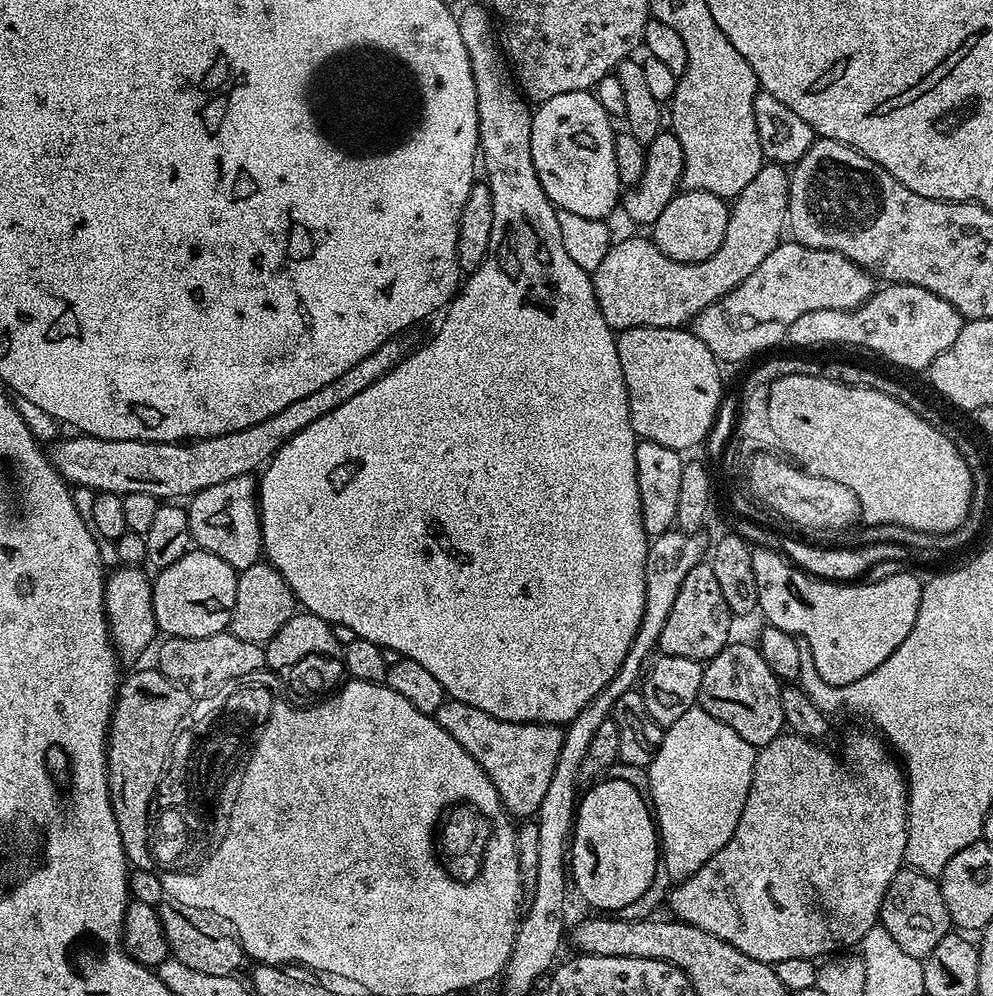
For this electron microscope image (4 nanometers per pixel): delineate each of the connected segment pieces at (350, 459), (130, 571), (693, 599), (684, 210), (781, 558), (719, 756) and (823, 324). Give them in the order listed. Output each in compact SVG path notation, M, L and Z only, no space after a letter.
M472 4L463 13L459 13L460 33L462 43L466 45L466 54L470 54L470 70L474 74L474 90L478 94L478 134L480 135L480 151L482 157L482 172L486 177L486 183L490 194L494 198L494 227L490 230L490 250L488 256L463 281L462 287L452 297L443 313L444 321L436 332L436 337L429 342L425 348L409 351L408 357L401 364L391 368L378 382L366 386L362 394L354 394L342 406L330 410L318 422L310 422L306 430L294 434L288 443L282 445L266 467L258 476L258 503L260 506L260 533L264 539L263 555L267 563L277 568L286 578L290 590L296 595L297 605L305 612L313 612L318 618L322 618L327 624L333 625L342 623L354 630L359 639L369 640L383 646L389 653L399 654L405 660L418 662L425 670L430 670L438 682L442 682L445 693L451 699L458 702L466 702L466 706L478 706L478 710L486 710L494 718L502 718L502 722L518 722L519 724L554 724L566 726L586 705L595 698L618 674L618 666L622 666L622 658L626 658L626 650L630 650L630 642L634 642L634 634L642 622L642 610L646 606L646 582L644 581L644 567L646 566L646 554L650 537L642 526L642 510L640 504L640 491L638 490L638 474L636 473L636 446L638 437L630 422L630 410L628 409L628 391L626 382L622 378L622 362L618 362L618 346L616 345L617 333L606 322L602 310L596 301L594 286L591 275L566 254L566 246L562 246L562 230L558 230L558 211L556 205L550 202L546 190L538 182L538 174L534 170L534 158L530 154L530 130L532 129L532 113L529 101L522 95L515 79L514 73L506 59L502 45L498 39L497 29L494 27L494 16L487 7L479 8Z
M143 567L117 568L117 572L109 571L104 581L104 613L108 615L108 632L112 635L112 647L115 648L117 657L121 661L136 660L148 647L153 647L158 636L152 601L152 580L143 572Z
M701 562L686 574L682 590L678 590L678 598L674 598L670 618L666 618L666 626L662 626L659 651L665 656L694 658L701 662L713 660L730 643L728 635L732 632L732 623L732 611L726 606L726 598L722 598L711 563Z
M677 191L666 210L662 210L655 224L651 225L650 239L658 246L658 250L662 250L662 254L678 262L700 263L714 255L722 246L729 209L729 205L721 197L709 192Z
M753 547L754 578L758 582L759 611L769 625L778 630L786 630L791 636L799 638L806 645L806 651L812 656L814 670L818 670L818 678L830 686L850 686L850 682L858 682L858 678L866 678L898 646L902 646L906 634L914 626L914 618L918 618L918 606L922 598L922 580L911 570L905 570L884 581L837 582L820 579L797 567L788 557L775 547Z
M699 706L686 710L678 722L664 729L656 757L647 767L649 776L650 804L658 829L658 848L662 853L662 867L673 881L679 882L693 876L718 850L730 842L738 818L742 818L742 806L750 790L750 782L756 765L757 749L742 738L726 722L714 718Z
M889 283L881 292L880 289L873 291L861 308L848 312L810 310L810 314L802 314L802 318L790 326L786 340L800 348L812 348L815 344L853 344L885 356L900 368L927 370L942 350L954 346L954 338L958 338L965 322L959 310L950 306L946 298L938 298L938 294L922 286Z

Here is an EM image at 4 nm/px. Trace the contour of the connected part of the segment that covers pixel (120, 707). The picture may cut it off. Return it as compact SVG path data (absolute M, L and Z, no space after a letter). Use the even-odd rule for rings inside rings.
M149 666L133 676L119 681L116 703L112 705L112 719L108 721L108 792L112 796L114 822L118 822L118 835L122 838L122 850L129 865L136 870L152 868L151 852L148 849L150 835L150 805L155 801L160 781L166 771L168 750L172 738L188 708L193 707L193 697L184 688L179 688L170 678L163 676L155 667Z

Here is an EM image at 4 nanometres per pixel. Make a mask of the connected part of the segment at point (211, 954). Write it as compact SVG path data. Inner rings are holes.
M167 898L158 905L162 930L166 934L169 953L178 962L200 970L205 974L233 975L236 967L246 960L244 948L240 945L238 930L226 918L214 914L210 910L198 910L198 906L185 906L177 900Z

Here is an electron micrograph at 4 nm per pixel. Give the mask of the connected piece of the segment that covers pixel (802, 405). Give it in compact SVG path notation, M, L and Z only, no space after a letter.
M794 374L793 376L780 376L769 390L770 415L774 417L774 426L780 430L780 434L792 448L795 456L807 462L811 472L825 472L831 480L844 480L848 488L856 488L864 500L864 507L869 509L876 520L901 520L912 532L931 533L952 533L965 520L968 508L971 506L972 476L966 461L959 450L955 448L954 442L948 436L947 431L930 425L914 414L899 400L886 393L879 392L872 388L852 387L850 385L836 384L827 375L818 374L804 375Z

